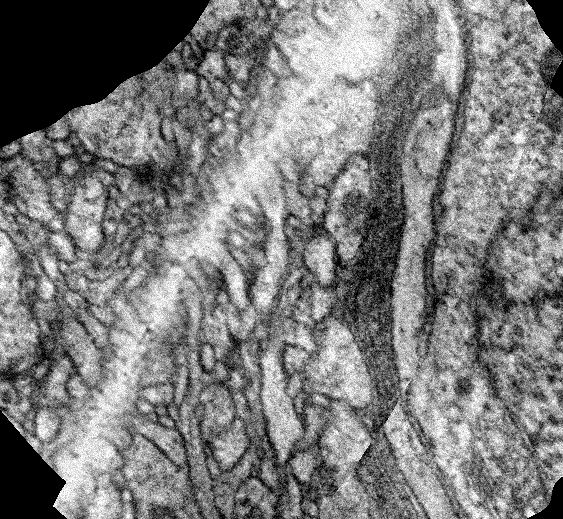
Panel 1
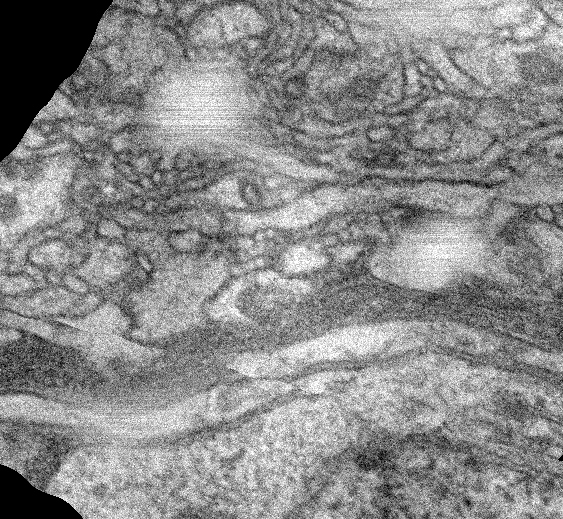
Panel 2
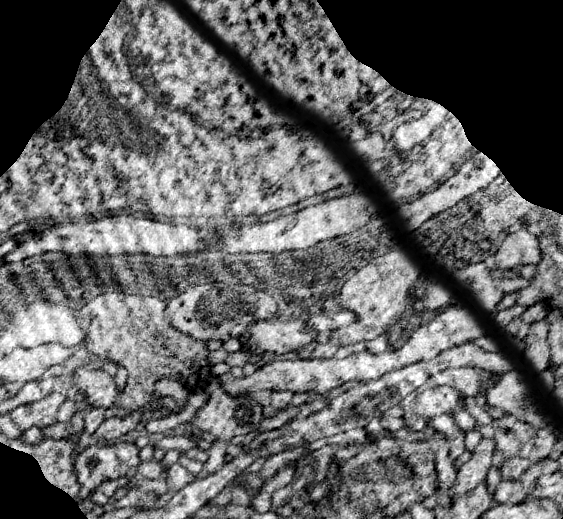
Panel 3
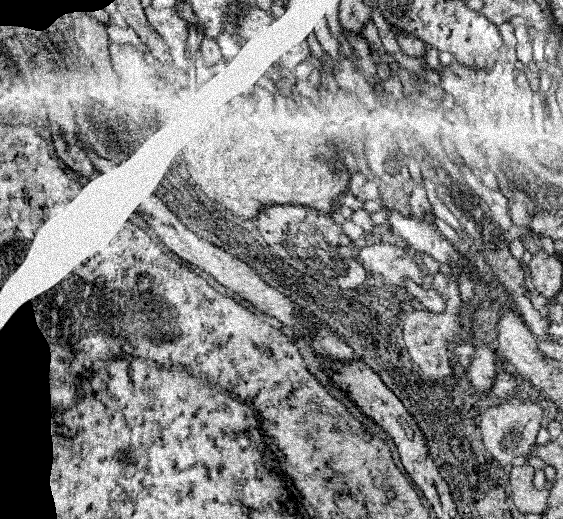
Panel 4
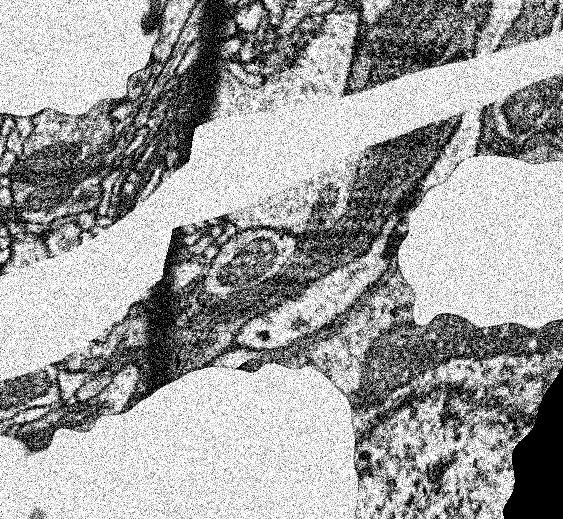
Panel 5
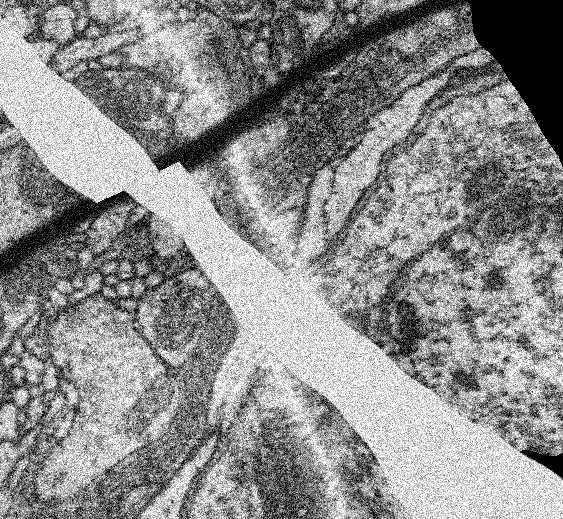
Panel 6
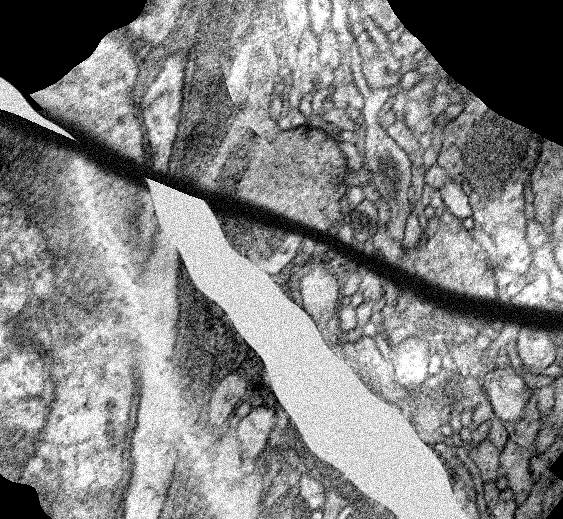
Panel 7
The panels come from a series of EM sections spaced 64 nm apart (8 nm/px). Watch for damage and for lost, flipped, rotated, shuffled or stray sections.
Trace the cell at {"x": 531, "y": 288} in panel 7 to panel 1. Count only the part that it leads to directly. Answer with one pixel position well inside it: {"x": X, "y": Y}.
{"x": 66, "y": 251}

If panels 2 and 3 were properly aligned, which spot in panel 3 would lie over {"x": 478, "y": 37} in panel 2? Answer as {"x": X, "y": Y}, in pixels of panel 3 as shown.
{"x": 525, "y": 471}

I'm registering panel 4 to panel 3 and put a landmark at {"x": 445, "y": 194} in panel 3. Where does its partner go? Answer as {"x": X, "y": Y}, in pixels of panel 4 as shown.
{"x": 438, "y": 504}

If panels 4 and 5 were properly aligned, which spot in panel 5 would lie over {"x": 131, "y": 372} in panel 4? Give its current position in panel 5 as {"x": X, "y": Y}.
{"x": 427, "y": 398}

